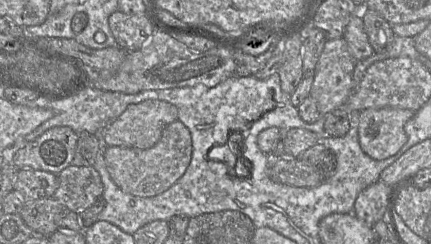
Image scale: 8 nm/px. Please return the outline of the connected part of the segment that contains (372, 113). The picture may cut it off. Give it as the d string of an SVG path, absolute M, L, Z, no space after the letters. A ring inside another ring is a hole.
M365 109L360 112L358 139L361 149L375 160L395 155L407 142L404 126L414 116L408 109Z

